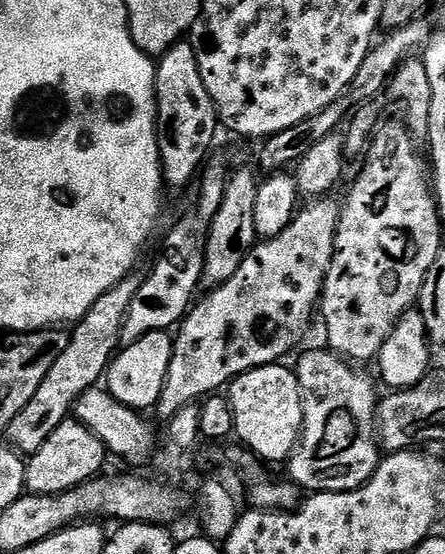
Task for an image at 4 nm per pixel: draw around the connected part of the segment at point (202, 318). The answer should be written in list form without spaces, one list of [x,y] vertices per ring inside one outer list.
[[[316,199],[305,204],[308,206],[305,209],[303,206],[281,233],[257,240],[249,249],[242,267],[238,267],[226,283],[205,292],[205,297],[201,296],[185,313],[174,333],[170,371],[166,371],[166,383],[154,407],[154,413],[161,419],[170,418],[182,407],[223,390],[248,369],[277,364],[303,339],[312,321],[312,312],[315,309],[317,312],[324,292],[324,274],[336,254],[336,224],[340,221],[341,202],[328,200]]]

